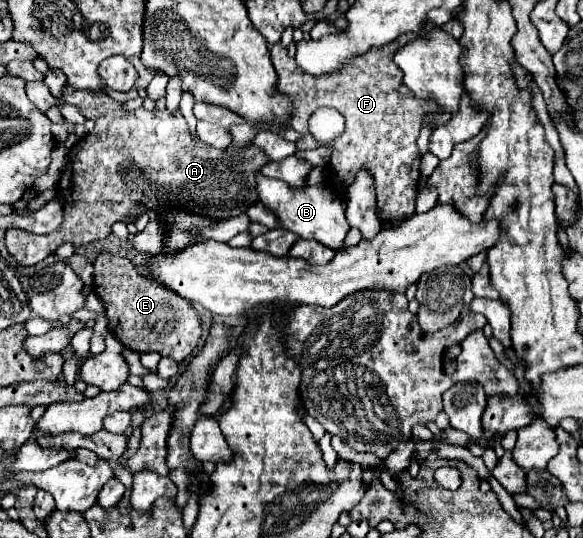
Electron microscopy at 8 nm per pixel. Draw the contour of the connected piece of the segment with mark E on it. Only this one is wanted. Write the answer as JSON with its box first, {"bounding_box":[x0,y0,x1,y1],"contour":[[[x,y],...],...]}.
{"bounding_box":[93,253,201,363],"contour":[[[101,253],[93,261],[93,269],[93,291],[105,303],[109,331],[127,349],[137,347],[133,351],[139,353],[157,351],[177,363],[185,361],[193,353],[201,337],[201,317],[185,299],[165,287],[159,287],[153,279],[143,277],[125,257]]]}

